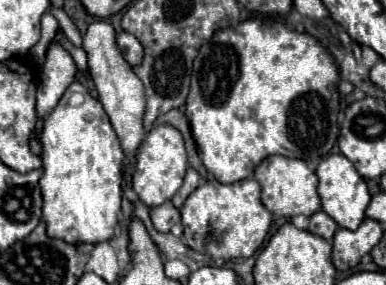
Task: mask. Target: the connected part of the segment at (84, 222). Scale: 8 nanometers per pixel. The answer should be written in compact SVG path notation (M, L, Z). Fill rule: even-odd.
M72 82L68 86L58 106L46 118L40 142L42 142L42 168L44 168L44 174L40 178L40 192L44 200L42 220L48 226L48 236L60 238L64 242L72 242L74 246L76 242L88 242L88 244L108 242L118 224L118 212L122 202L124 150L102 104L96 98L92 98L92 94L84 84Z

